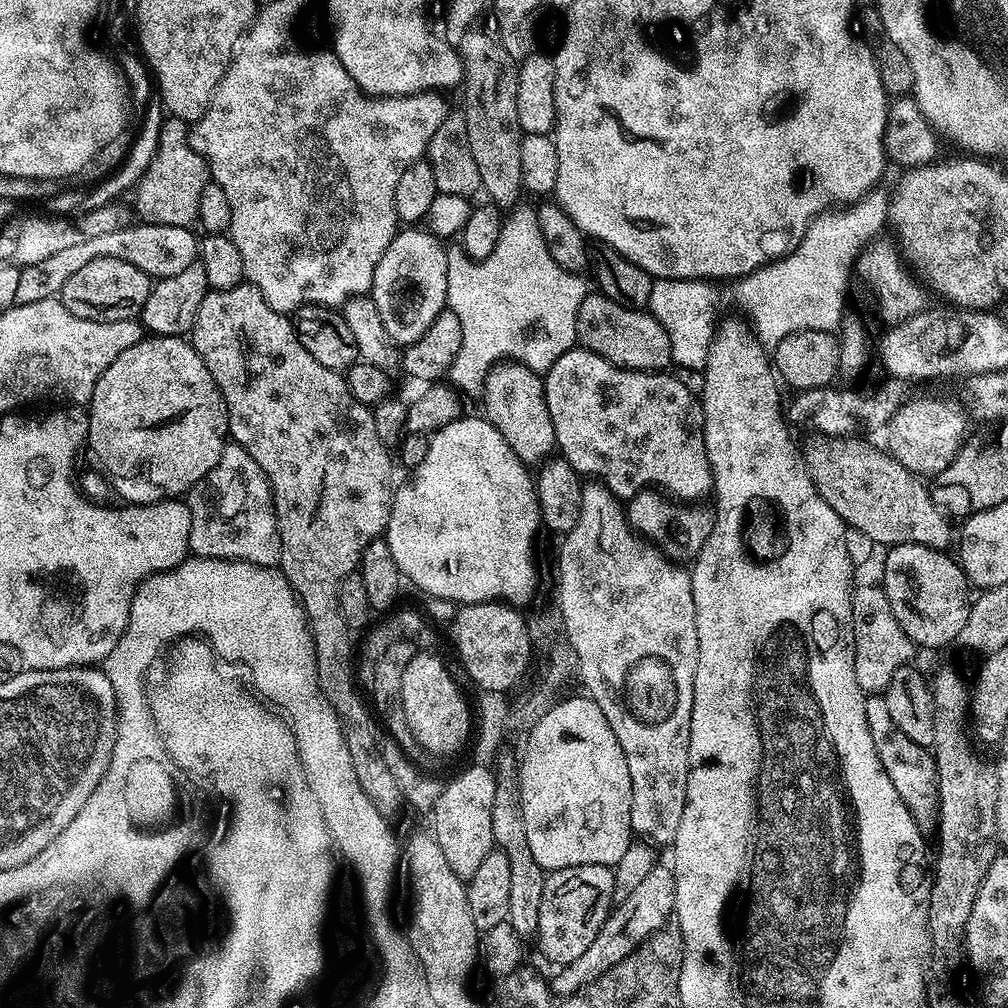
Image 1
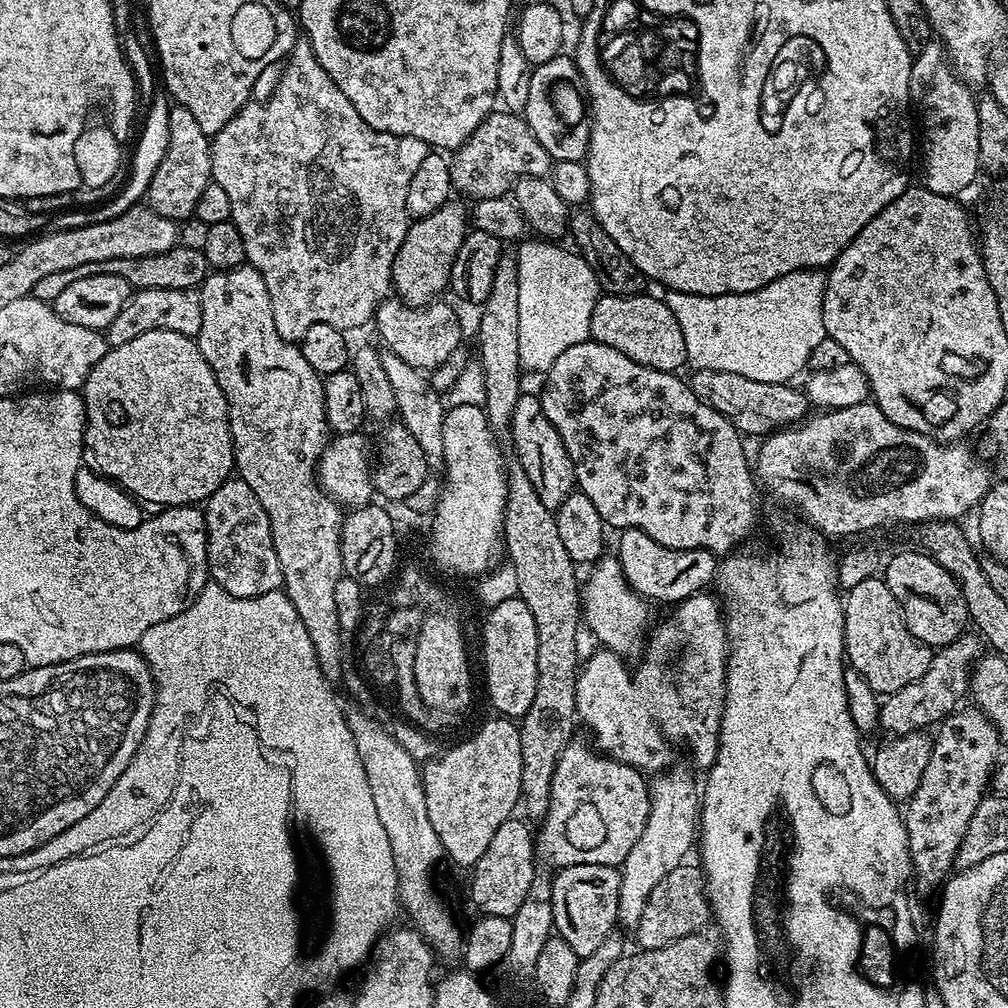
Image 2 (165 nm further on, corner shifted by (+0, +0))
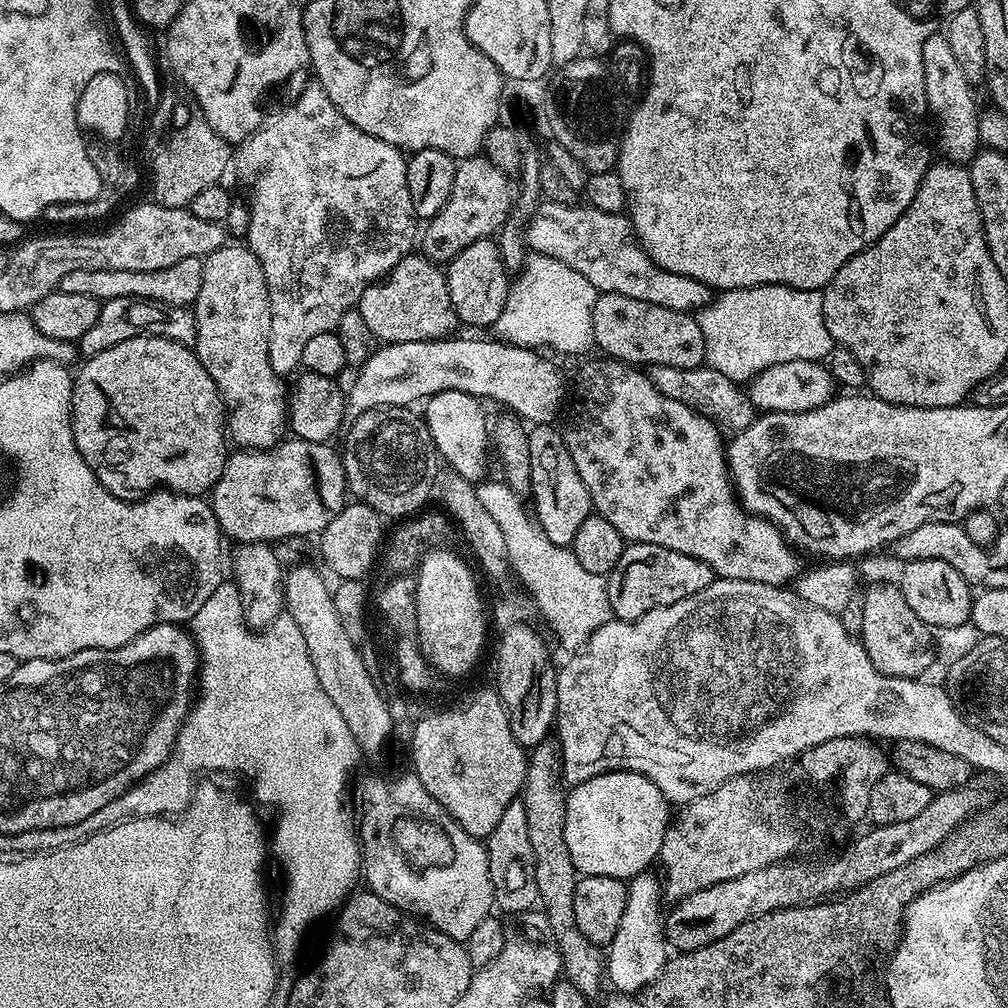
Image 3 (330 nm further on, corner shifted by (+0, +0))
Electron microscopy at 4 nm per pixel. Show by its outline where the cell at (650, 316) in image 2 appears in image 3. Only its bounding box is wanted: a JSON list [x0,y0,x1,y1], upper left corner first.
[594,293,705,370]

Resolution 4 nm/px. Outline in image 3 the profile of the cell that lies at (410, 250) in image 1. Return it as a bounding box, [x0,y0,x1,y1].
[423,154,514,262]

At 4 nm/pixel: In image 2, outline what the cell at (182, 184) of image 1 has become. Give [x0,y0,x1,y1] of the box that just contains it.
[146,104,212,222]

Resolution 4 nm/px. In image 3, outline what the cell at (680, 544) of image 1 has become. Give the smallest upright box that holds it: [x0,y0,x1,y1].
[607,543,714,620]

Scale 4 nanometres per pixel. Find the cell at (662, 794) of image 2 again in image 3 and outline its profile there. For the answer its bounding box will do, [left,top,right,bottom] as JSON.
[606,871,670,994]

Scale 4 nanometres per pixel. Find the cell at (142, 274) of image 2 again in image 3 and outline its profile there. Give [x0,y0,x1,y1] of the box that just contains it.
[59,258,203,308]

